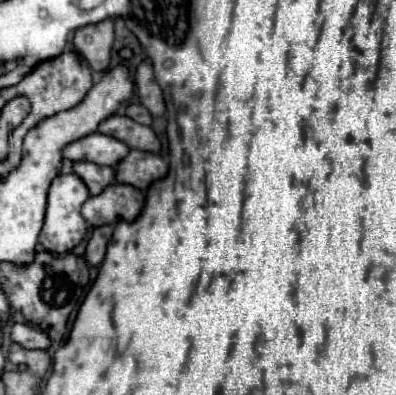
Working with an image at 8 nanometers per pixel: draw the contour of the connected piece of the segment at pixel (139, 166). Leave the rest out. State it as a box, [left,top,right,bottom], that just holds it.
[115,149,169,191]

